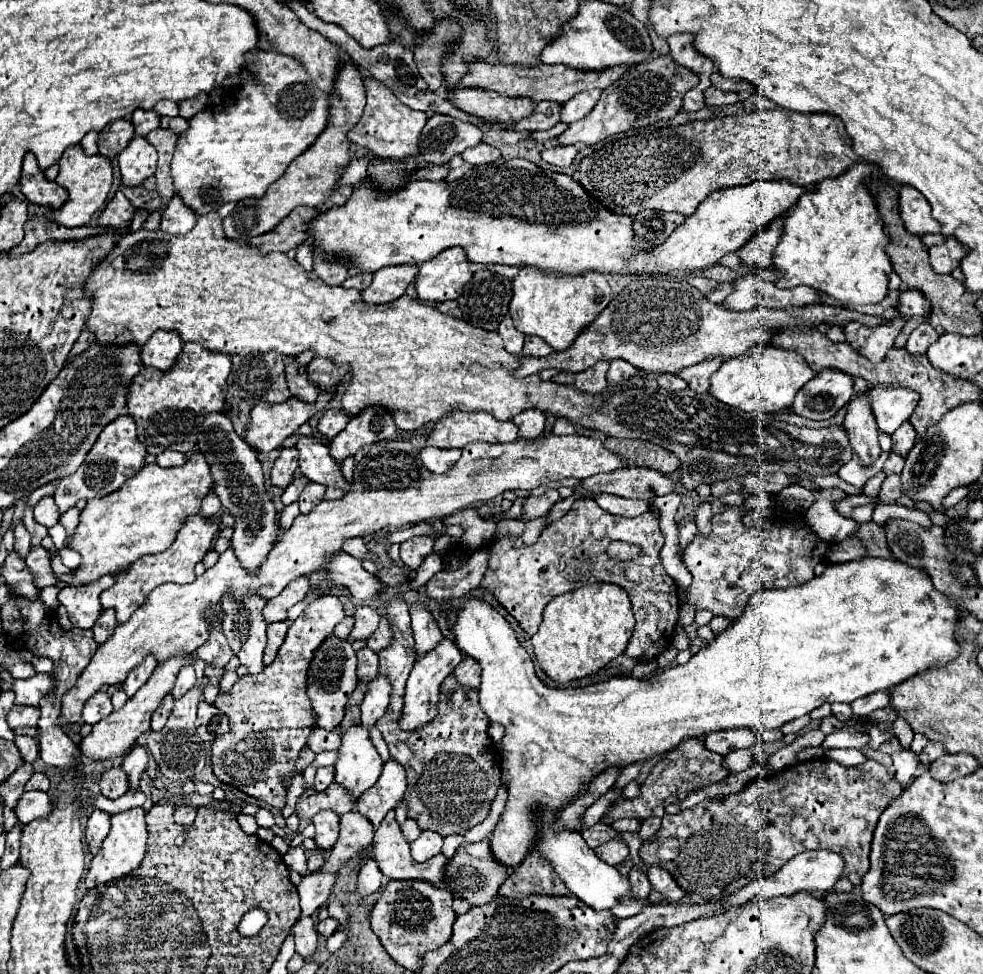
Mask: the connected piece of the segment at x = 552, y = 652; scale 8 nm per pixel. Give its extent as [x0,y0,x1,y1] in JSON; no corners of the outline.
[531,584,635,684]

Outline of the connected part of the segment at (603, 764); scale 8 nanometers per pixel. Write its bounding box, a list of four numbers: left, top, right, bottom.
[455,558,961,868]

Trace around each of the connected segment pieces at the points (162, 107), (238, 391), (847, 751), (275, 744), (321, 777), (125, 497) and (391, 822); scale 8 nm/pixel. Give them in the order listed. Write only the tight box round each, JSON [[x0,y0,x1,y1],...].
[[153,100,179,116],[223,352,291,438],[824,748,867,767],[211,596,345,810],[315,766,335,792],[59,454,213,586],[373,810,449,888]]

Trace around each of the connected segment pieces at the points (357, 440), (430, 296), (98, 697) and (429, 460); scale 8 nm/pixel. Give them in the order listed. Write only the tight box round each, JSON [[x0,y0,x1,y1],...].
[[329,406,397,464],[415,248,473,302],[83,692,113,724],[419,446,461,474]]

